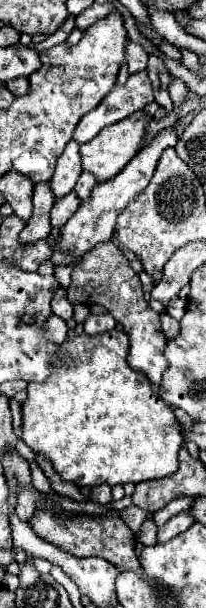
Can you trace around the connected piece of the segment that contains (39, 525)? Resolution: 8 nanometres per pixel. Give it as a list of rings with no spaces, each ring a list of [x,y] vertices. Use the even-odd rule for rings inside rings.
[[[35,511],[35,515],[29,519],[33,531],[49,541],[51,545],[69,551],[73,557],[101,557],[113,563],[119,573],[125,571],[135,571],[143,573],[139,559],[135,557],[135,533],[127,527],[123,519],[111,519],[111,517],[75,517],[75,519],[65,519],[53,511]]]

